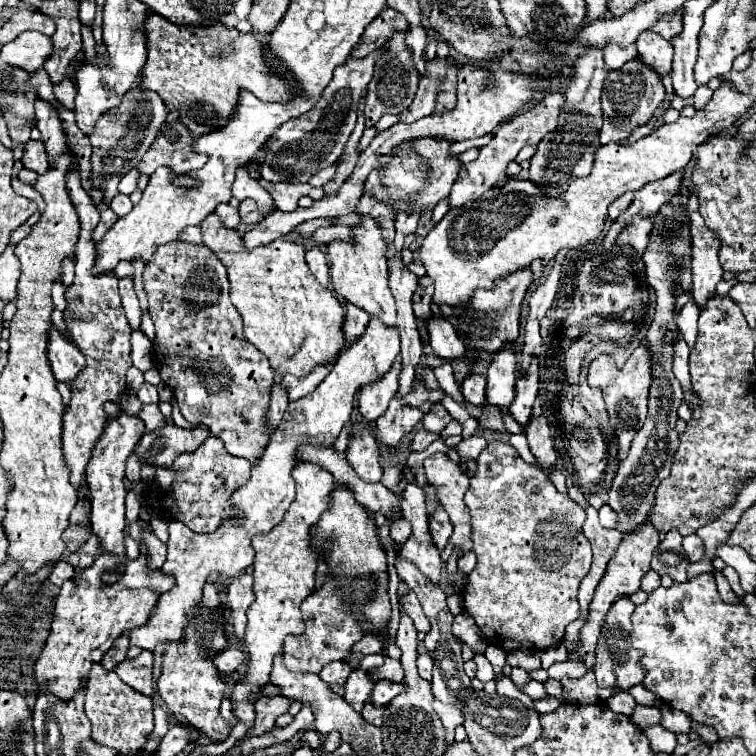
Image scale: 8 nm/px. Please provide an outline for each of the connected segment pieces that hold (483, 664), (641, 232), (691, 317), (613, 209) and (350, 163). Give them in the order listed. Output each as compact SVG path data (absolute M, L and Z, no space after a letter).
M474 655L474 663L478 665L478 673L476 673L476 677L478 677L482 683L494 679L492 665L490 665L490 661L488 661L484 655Z
M636 217L636 219L632 219L630 227L628 229L624 227L624 233L618 235L616 244L622 245L622 243L628 243L628 245L632 245L636 249L636 253L642 255L646 245L648 245L650 231L652 231L652 219Z
M690 300L683 306L677 318L678 329L690 349L694 347L696 341L700 312L701 310L697 304L693 300Z
M626 193L626 195L620 195L612 205L610 205L610 209L608 209L608 213L610 213L610 219L614 221L614 219L618 219L626 209L628 209L628 205L632 203L632 199L634 199L634 195L632 193Z
M364 95L360 99L360 115L358 115L358 121L356 121L356 127L342 151L342 155L338 157L338 163L336 163L336 173L334 177L324 185L324 193L326 195L332 195L340 189L340 185L348 179L348 175L352 173L354 165L356 165L356 159L358 159L358 143L362 139L362 131L364 131Z

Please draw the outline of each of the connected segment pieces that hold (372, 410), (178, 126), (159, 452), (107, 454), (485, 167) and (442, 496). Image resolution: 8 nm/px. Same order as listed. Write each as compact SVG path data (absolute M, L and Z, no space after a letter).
M398 354L396 363L392 365L392 377L384 377L378 383L370 383L358 393L358 411L368 421L374 423L380 415L384 415L390 399L398 391L398 375L401 371L402 356Z
M178 119L172 121L172 125L164 123L156 137L158 139L136 165L142 175L152 175L158 167L168 167L182 175L205 165L207 155L194 151L194 137Z
M166 423L166 427L144 435L136 453L138 457L148 457L154 467L172 467L178 455L196 451L208 437L210 431L204 425L182 429L174 423Z
M126 395L120 403L120 415L116 419L110 419L104 435L100 437L88 467L86 467L86 481L92 497L92 533L98 537L98 551L106 555L126 555L124 551L124 471L126 471L126 459L134 451L138 439L142 437L144 423L138 417L130 417L124 413L126 407Z
M552 91L536 107L532 107L528 111L522 111L522 113L514 115L512 119L504 121L494 131L494 139L480 149L478 159L462 165L462 169L458 173L458 179L456 179L456 183L454 183L452 191L450 191L450 201L452 201L450 207L460 207L466 201L474 201L476 197L482 197L490 187L494 187L500 179L504 179L506 177L506 165L516 159L516 155L520 153L520 149L526 143L538 145L546 133L556 129L556 119L558 119L562 103L564 103L564 95Z
M434 453L424 461L426 477L428 483L434 485L440 503L444 505L444 511L448 513L454 533L450 537L448 547L442 551L442 559L446 561L456 545L462 545L464 551L472 549L472 539L470 539L470 511L464 505L464 493L468 489L468 475L464 469L454 463L446 453Z

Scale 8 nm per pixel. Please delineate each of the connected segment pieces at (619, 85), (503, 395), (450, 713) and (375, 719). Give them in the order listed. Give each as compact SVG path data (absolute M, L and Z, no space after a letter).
M634 59L630 63L626 63L626 67L612 71L606 81L604 81L604 91L602 91L602 111L604 117L608 119L618 119L614 121L616 127L624 127L624 129L636 129L646 125L656 107L660 105L660 101L664 99L664 85L660 83L658 75L642 63L642 59Z
M506 345L502 351L492 355L486 385L486 403L498 409L508 409L514 399L516 383L516 353L514 345Z
M434 701L434 711L436 711L436 713L440 715L440 719L442 719L444 733L446 733L446 737L444 737L446 745L452 745L452 743L454 743L454 729L464 721L462 711L456 709L456 707L452 707L452 705L444 705L444 703L440 703L440 701Z
M366 699L366 703L364 703L360 715L362 715L368 723L372 723L372 725L376 725L376 727L382 727L382 715L384 715L384 709L386 709L386 707L374 707L372 701Z

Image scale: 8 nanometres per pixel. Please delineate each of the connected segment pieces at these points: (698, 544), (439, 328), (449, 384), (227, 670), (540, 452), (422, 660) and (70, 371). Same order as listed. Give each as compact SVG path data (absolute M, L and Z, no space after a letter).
M688 535L684 537L684 551L690 557L690 561L700 561L704 557L704 545L698 535Z
M432 315L426 323L428 329L428 343L434 349L436 355L444 357L444 359L458 359L464 355L464 345L460 343L460 339L454 333L454 327L442 317L442 315Z
M446 363L446 365L438 367L438 369L434 369L434 375L436 375L440 387L442 387L442 389L444 389L444 391L446 391L456 403L462 405L464 397L462 397L460 389L456 387L456 381L454 381L454 375L452 375L452 367L450 367L450 363Z
M228 647L228 649L222 651L220 655L216 655L214 663L218 665L220 673L224 673L224 675L232 675L232 673L236 673L236 671L242 669L242 665L246 663L246 655L244 655L244 651L240 651L240 649Z
M532 415L530 423L526 423L526 427L524 427L524 433L528 437L530 451L534 453L538 463L542 463L542 467L546 471L554 469L556 467L556 451L554 451L554 443L550 437L550 427L548 427L546 415Z
M422 653L418 657L418 673L420 673L420 677L426 679L426 681L432 681L432 667L434 667L432 657L428 653Z
M52 327L50 331L48 359L56 375L56 381L66 383L66 385L70 385L72 379L76 379L76 375L84 369L84 355L80 355L80 351L72 343L68 343L58 333L56 327Z

